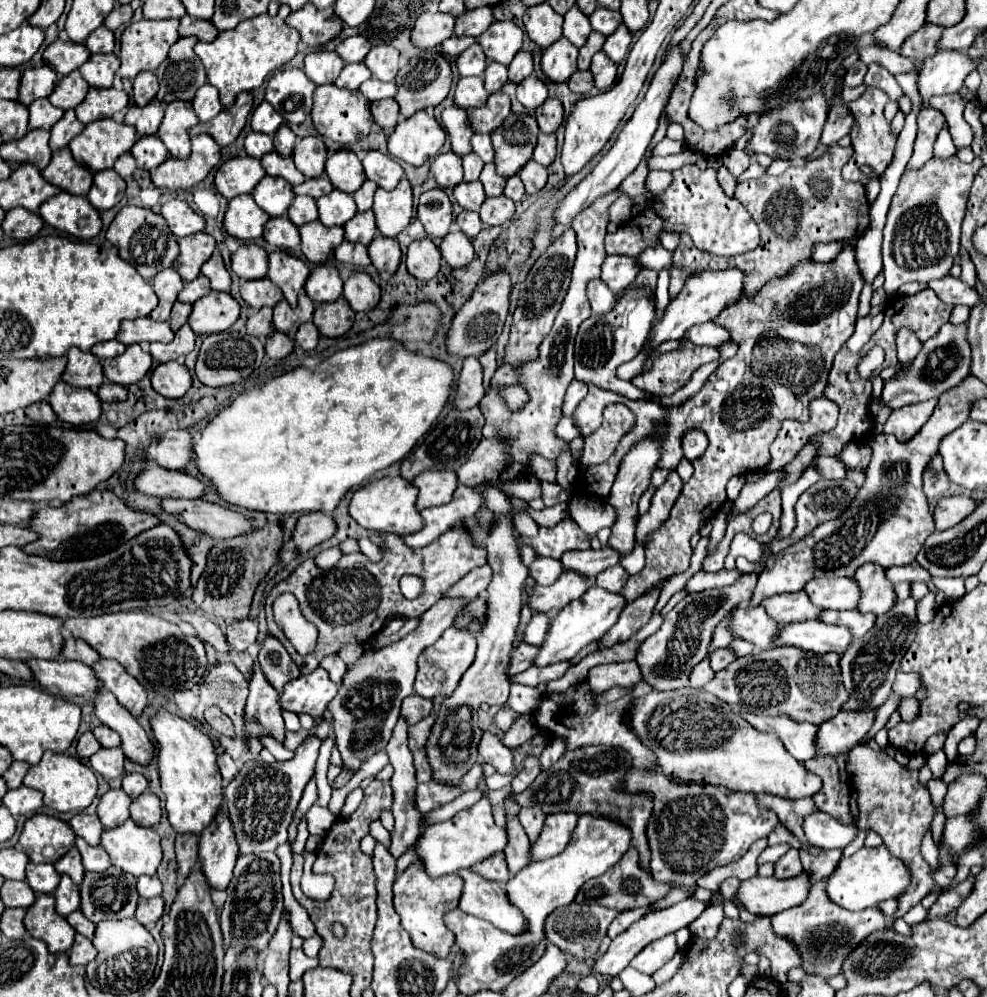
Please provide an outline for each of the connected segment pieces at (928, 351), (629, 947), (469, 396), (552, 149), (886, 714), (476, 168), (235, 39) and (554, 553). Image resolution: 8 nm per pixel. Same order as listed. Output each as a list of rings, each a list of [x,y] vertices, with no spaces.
[[[944,323],[940,331],[928,339],[922,345],[922,351],[918,357],[912,361],[908,369],[898,369],[896,379],[884,383],[882,391],[882,401],[888,403],[890,407],[898,409],[902,405],[926,401],[926,399],[936,399],[944,391],[952,389],[958,385],[966,375],[968,375],[968,365],[970,365],[970,343],[968,343],[968,327],[966,323],[954,325],[954,323]]]
[[[684,899],[684,901],[680,901],[680,903],[672,905],[672,907],[666,907],[666,909],[660,909],[660,911],[656,911],[656,913],[646,915],[646,917],[640,919],[638,923],[630,925],[628,931],[624,931],[624,933],[618,935],[616,939],[612,939],[608,951],[602,953],[602,955],[596,959],[594,971],[596,971],[598,975],[610,975],[610,977],[618,975],[624,967],[628,967],[628,963],[630,963],[648,943],[652,943],[652,941],[656,941],[656,939],[662,939],[662,937],[668,935],[668,933],[676,933],[676,931],[682,929],[682,927],[688,927],[688,925],[704,911],[706,905],[708,905],[708,903],[700,903],[700,901],[696,901],[696,899]]]
[[[476,357],[464,359],[460,381],[458,381],[458,393],[456,393],[456,409],[470,409],[480,403],[484,397],[484,381],[482,381],[482,365]]]
[[[540,133],[538,137],[538,145],[534,149],[534,159],[548,167],[556,157],[556,135],[546,135],[546,133]]]
[[[892,691],[887,701],[877,710],[874,725],[865,735],[861,744],[866,744],[880,729],[885,726],[891,714],[897,709],[897,706],[902,698],[903,697],[896,695]]]
[[[468,153],[462,161],[464,161],[464,179],[466,181],[476,181],[482,173],[484,161],[476,153]]]
[[[280,5],[276,17],[270,17],[268,13],[256,15],[252,19],[242,21],[230,31],[222,31],[212,43],[202,43],[202,41],[196,43],[194,51],[206,69],[208,83],[218,87],[220,101],[226,109],[234,105],[238,93],[258,89],[270,73],[290,63],[290,59],[296,55],[300,33],[284,23],[288,15],[290,15],[290,7]]]
[[[564,519],[556,527],[540,527],[540,533],[532,539],[524,537],[540,557],[560,559],[566,551],[572,549],[588,549],[590,537],[578,527],[574,519]]]

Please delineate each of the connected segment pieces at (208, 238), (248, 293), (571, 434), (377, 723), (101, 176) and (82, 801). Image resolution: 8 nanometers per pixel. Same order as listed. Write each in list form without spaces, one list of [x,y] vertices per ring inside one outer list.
[[[200,231],[178,239],[178,245],[180,245],[180,255],[174,261],[174,269],[184,281],[192,281],[200,273],[202,263],[208,261],[208,257],[212,255],[216,241],[212,235]]]
[[[268,277],[254,279],[254,281],[242,281],[240,293],[242,293],[242,299],[254,309],[274,307],[282,299],[280,289]]]
[[[562,417],[560,419],[560,425],[556,427],[556,431],[560,433],[560,437],[564,437],[564,441],[572,441],[576,437],[582,437],[582,431],[580,427],[574,423],[572,417]]]
[[[448,599],[434,603],[430,611],[422,615],[422,623],[412,633],[386,647],[368,649],[360,655],[356,663],[348,665],[346,675],[342,677],[342,685],[338,687],[338,695],[328,703],[336,745],[342,753],[342,761],[346,767],[358,771],[362,759],[386,747],[392,737],[392,729],[400,717],[400,703],[412,693],[418,655],[452,625],[462,605],[464,601]]]
[[[114,169],[98,171],[94,173],[88,201],[96,209],[110,209],[124,197],[124,189],[126,189],[126,183]]]
[[[44,753],[42,761],[38,765],[32,765],[24,777],[24,785],[38,789],[44,793],[44,805],[48,805],[50,809],[56,811],[82,811],[86,809],[94,795],[98,793],[98,781],[96,775],[90,767],[86,767],[84,763],[80,763],[78,759],[70,757],[70,755],[58,755],[58,753]]]

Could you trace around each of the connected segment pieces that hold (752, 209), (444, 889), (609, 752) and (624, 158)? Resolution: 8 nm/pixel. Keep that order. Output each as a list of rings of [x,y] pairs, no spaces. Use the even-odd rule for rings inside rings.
[[[834,145],[814,163],[804,163],[790,167],[786,173],[778,177],[764,175],[758,181],[744,181],[736,187],[734,197],[748,209],[754,221],[760,227],[760,245],[754,251],[736,255],[736,257],[716,257],[708,251],[698,249],[692,239],[682,233],[680,245],[674,251],[676,269],[670,273],[670,297],[680,293],[684,281],[698,271],[704,269],[724,269],[738,267],[744,271],[744,279],[752,277],[746,283],[748,291],[756,291],[770,277],[784,275],[796,261],[810,259],[812,245],[818,241],[848,241],[858,237],[868,227],[868,201],[864,185],[848,183],[842,177],[842,167],[850,161],[852,147]],[[796,223],[796,225],[794,225]]]
[[[416,859],[406,871],[402,871],[402,877],[396,877],[394,883],[394,907],[396,913],[402,919],[402,927],[410,933],[412,943],[422,949],[428,951],[440,959],[446,959],[450,955],[450,949],[456,941],[454,933],[446,927],[444,923],[444,915],[454,911],[458,907],[460,901],[460,893],[464,887],[464,879],[458,875],[444,875],[444,877],[436,877],[432,879],[422,861]]]
[[[596,745],[596,747],[578,747],[574,751],[566,751],[548,771],[542,771],[536,777],[536,785],[530,789],[544,789],[544,785],[556,785],[556,809],[548,809],[548,813],[556,811],[572,811],[572,813],[594,813],[616,817],[616,821],[624,821],[632,829],[632,847],[640,853],[640,865],[648,869],[650,849],[646,837],[646,825],[652,815],[654,801],[644,791],[626,791],[624,781],[632,769],[630,755],[620,747]]]
[[[674,45],[674,47],[668,51],[666,61],[664,61],[664,63],[660,65],[660,69],[656,71],[656,75],[654,75],[654,79],[652,79],[652,83],[650,83],[650,87],[648,87],[646,97],[642,99],[642,103],[636,107],[636,111],[634,111],[634,115],[630,117],[630,121],[628,121],[628,123],[624,125],[624,129],[620,131],[618,141],[612,145],[612,149],[606,153],[606,157],[602,157],[602,161],[594,167],[594,171],[592,171],[588,177],[584,177],[584,179],[578,183],[578,187],[576,187],[568,197],[564,197],[564,199],[560,201],[560,207],[558,207],[558,211],[556,211],[556,223],[560,225],[560,229],[562,229],[562,227],[568,227],[568,225],[572,223],[572,219],[574,219],[580,211],[584,211],[594,199],[598,199],[598,197],[614,191],[614,189],[638,167],[638,163],[640,163],[642,157],[646,155],[646,149],[648,149],[648,145],[650,145],[650,141],[652,141],[652,137],[654,137],[654,133],[656,133],[656,129],[658,129],[660,115],[662,115],[662,111],[664,111],[664,107],[666,107],[672,91],[674,91],[676,85],[678,85],[678,79],[680,79],[680,73],[682,73],[684,61],[686,61],[686,53],[682,53],[680,45]]]

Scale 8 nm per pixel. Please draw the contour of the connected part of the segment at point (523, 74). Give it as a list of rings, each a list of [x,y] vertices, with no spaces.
[[[518,51],[516,57],[512,59],[512,63],[508,65],[508,73],[510,73],[510,81],[520,83],[522,79],[526,79],[528,75],[532,75],[534,71],[534,63],[532,63],[532,55],[528,51]]]

